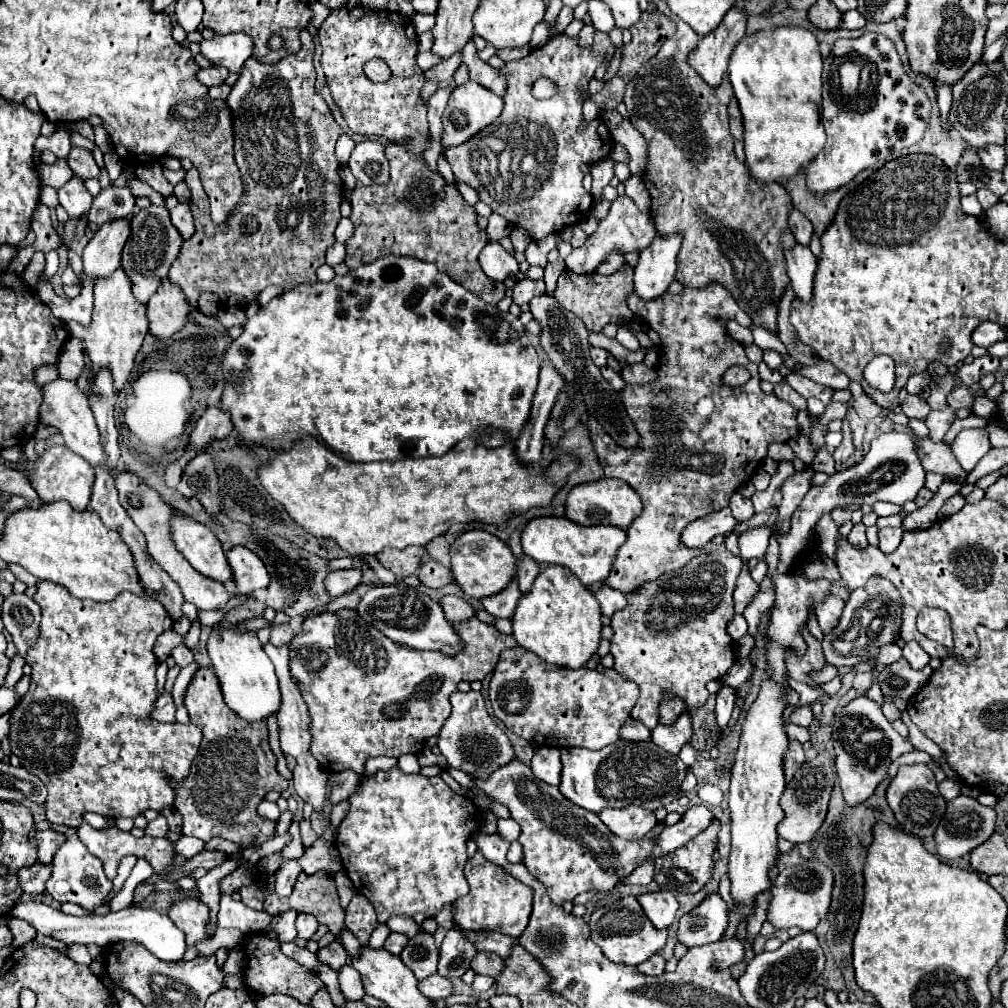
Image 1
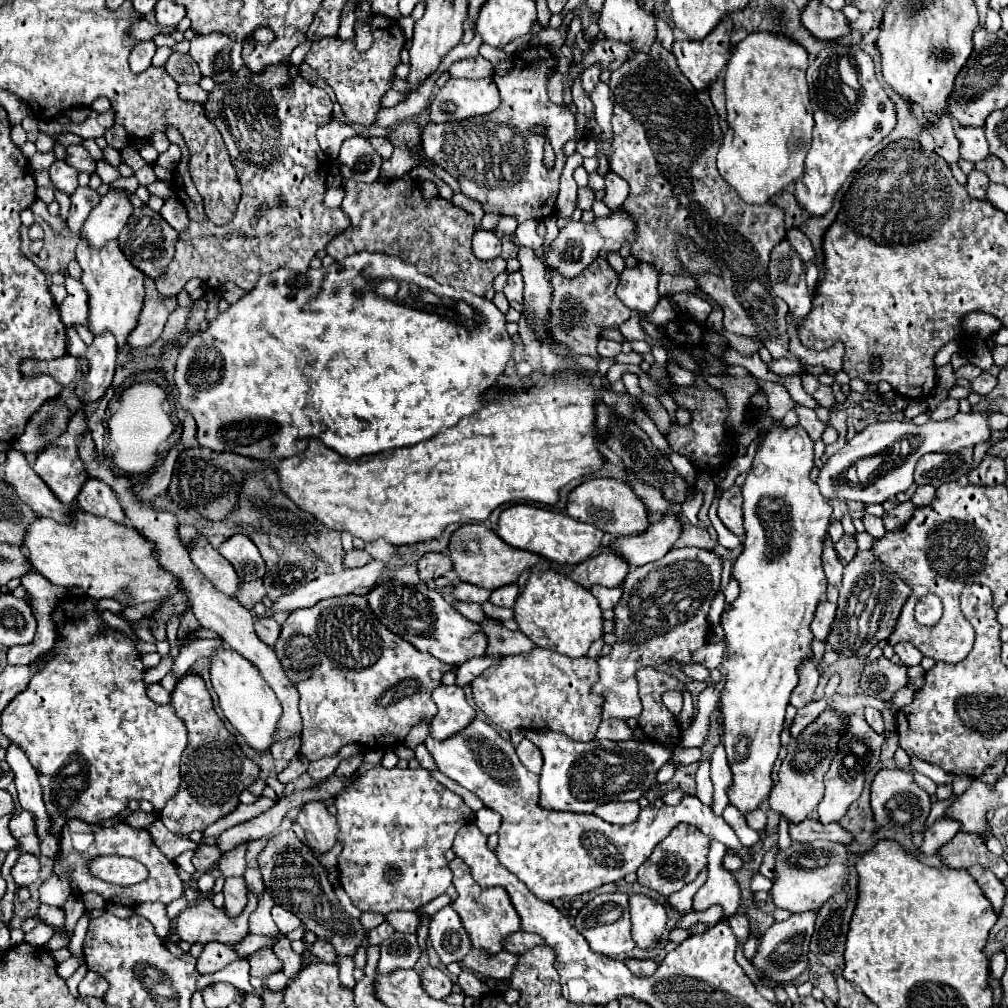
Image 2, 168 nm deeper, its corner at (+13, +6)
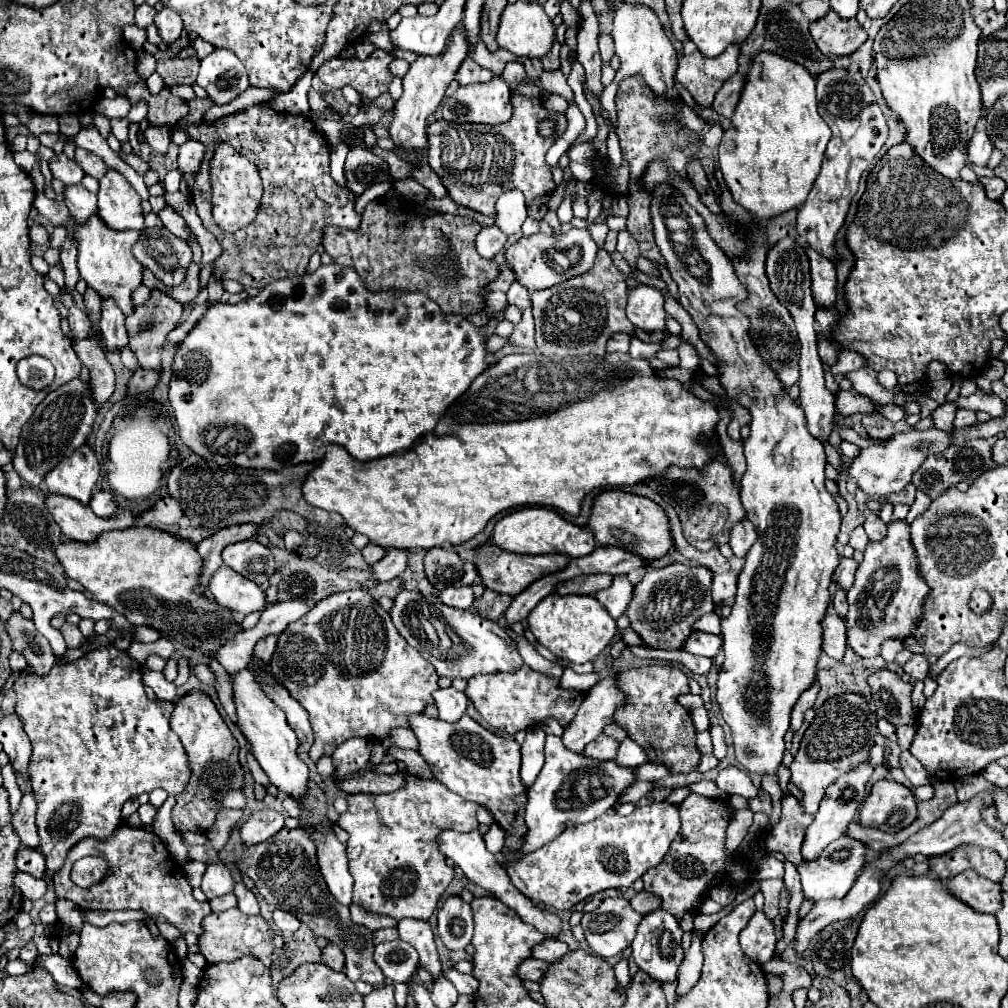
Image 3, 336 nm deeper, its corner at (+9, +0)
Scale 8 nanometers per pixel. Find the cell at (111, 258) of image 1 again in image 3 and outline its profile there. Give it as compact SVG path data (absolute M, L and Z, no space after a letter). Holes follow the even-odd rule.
M114 168L100 180L98 216L110 230L142 230L144 216L140 196L132 184Z

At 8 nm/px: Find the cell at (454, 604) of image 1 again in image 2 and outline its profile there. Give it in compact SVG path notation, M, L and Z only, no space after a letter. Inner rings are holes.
M458 602L458 604L454 604L454 608L456 608L456 610L460 610L468 620L476 620L476 622L492 620L492 618L488 618L488 616L484 614L482 604L462 604L462 602Z

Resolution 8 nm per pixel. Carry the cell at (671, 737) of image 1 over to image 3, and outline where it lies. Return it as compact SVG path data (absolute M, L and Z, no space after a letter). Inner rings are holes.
M691 693L681 695L678 698L678 702L689 711L703 705L702 697L700 695L693 695Z

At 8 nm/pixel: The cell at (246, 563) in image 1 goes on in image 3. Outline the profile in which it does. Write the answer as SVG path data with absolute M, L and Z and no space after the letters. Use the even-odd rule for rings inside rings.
M244 540L226 546L226 550L222 552L222 560L226 566L256 584L264 584L276 572L272 552L256 540Z

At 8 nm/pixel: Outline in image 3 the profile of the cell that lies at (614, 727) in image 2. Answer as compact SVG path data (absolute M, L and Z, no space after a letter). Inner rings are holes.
M600 734L596 740L592 740L586 746L584 754L592 756L592 758L598 758L598 760L614 760L616 754L618 754L618 746L620 746L618 740L610 738L606 734Z

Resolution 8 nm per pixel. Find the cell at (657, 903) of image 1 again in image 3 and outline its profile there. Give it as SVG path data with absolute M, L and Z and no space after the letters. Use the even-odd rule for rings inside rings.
M666 910L648 912L648 914L644 914L644 918L638 926L636 938L632 942L634 962L638 964L640 970L650 974L658 982L662 982L662 984L674 982L676 974L678 974L678 966L684 958L684 950L680 946L680 940L682 940L682 930L678 926L678 920L670 912L666 912Z

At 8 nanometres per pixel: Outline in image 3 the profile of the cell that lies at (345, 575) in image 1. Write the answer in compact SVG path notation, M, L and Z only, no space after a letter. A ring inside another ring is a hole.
M368 544L366 548L362 548L362 556L364 556L364 562L366 564L378 562L380 558L384 558L384 554L386 554L386 550L382 550L382 548L374 546L374 544Z

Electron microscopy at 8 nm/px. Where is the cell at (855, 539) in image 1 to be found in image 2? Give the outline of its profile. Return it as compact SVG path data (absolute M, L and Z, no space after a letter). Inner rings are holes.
M844 534L844 538L840 542L836 542L836 552L838 552L838 558L844 564L848 564L854 558L854 554L856 554L856 540L852 536Z

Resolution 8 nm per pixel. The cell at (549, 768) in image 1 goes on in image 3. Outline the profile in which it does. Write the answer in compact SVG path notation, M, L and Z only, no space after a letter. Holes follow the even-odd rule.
M534 726L534 730L528 730L526 740L522 744L520 778L526 786L534 784L536 776L544 766L544 738L546 738L546 732L542 730L542 726Z

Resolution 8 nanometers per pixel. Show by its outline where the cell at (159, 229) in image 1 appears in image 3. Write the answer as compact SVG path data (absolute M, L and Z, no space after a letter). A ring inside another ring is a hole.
M144 228L132 254L166 286L178 286L192 262L190 246L166 228Z

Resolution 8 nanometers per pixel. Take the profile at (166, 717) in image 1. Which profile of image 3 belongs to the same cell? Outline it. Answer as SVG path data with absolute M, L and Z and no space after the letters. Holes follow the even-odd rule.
M142 668L142 680L144 684L148 684L154 692L156 692L156 698L158 700L174 700L176 696L176 686L172 682L168 682L162 672L152 672L152 670L146 670Z

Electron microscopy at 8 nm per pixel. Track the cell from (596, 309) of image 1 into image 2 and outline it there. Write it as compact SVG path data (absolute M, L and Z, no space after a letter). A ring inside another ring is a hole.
M604 258L594 260L586 272L582 272L576 278L564 278L564 276L552 276L552 302L550 302L550 324L548 324L548 336L556 344L562 344L568 348L570 354L588 354L596 356L596 344L600 338L602 328L618 328L630 318L630 310L618 300L614 294L618 286L618 274L608 266Z

